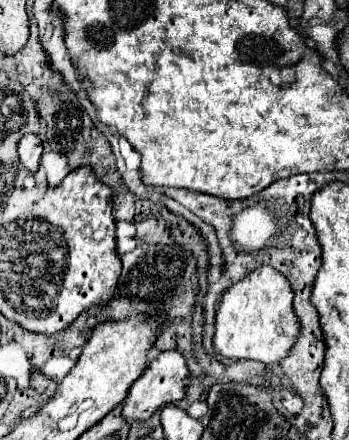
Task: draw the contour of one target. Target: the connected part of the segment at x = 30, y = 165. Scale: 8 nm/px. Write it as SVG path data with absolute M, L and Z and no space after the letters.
M25 135L17 145L17 153L19 153L19 161L25 165L25 169L35 173L39 169L39 159L43 153L41 139L37 135Z

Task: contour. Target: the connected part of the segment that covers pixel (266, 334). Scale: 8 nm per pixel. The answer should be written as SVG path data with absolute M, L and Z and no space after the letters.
M257 265L241 281L221 293L215 311L213 349L229 359L255 359L273 365L289 353L299 335L299 323L293 315L293 289L287 279L269 265Z

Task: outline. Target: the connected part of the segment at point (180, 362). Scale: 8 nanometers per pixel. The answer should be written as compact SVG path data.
M163 351L153 361L147 363L143 375L129 387L129 393L123 401L123 415L125 421L147 421L157 409L169 403L177 403L185 397L187 385L187 363L179 351Z

